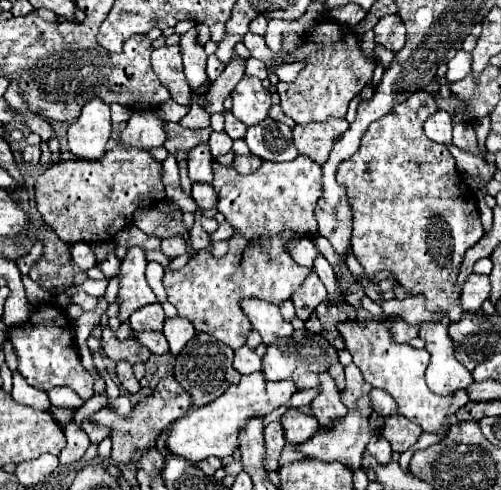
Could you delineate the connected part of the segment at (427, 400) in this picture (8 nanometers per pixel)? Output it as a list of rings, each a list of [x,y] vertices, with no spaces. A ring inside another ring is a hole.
[[[348,320],[336,324],[342,334],[346,348],[350,350],[354,364],[362,370],[362,376],[374,388],[386,390],[398,406],[398,412],[422,426],[424,432],[444,434],[442,422],[450,408],[452,396],[436,396],[424,382],[424,370],[428,366],[430,354],[426,350],[416,350],[410,344],[398,344],[390,336],[388,326],[382,320]]]

